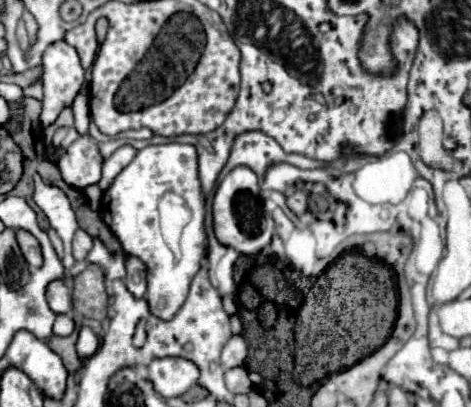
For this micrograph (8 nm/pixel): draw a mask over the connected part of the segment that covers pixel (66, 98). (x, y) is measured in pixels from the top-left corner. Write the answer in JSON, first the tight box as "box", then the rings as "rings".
{"box":[40,41,84,125],"rings":[[[66,41],[52,43],[42,57],[42,83],[44,83],[44,99],[40,121],[48,125],[48,109],[50,107],[68,107],[72,99],[80,91],[84,83],[84,67],[80,65],[78,53]]]}

